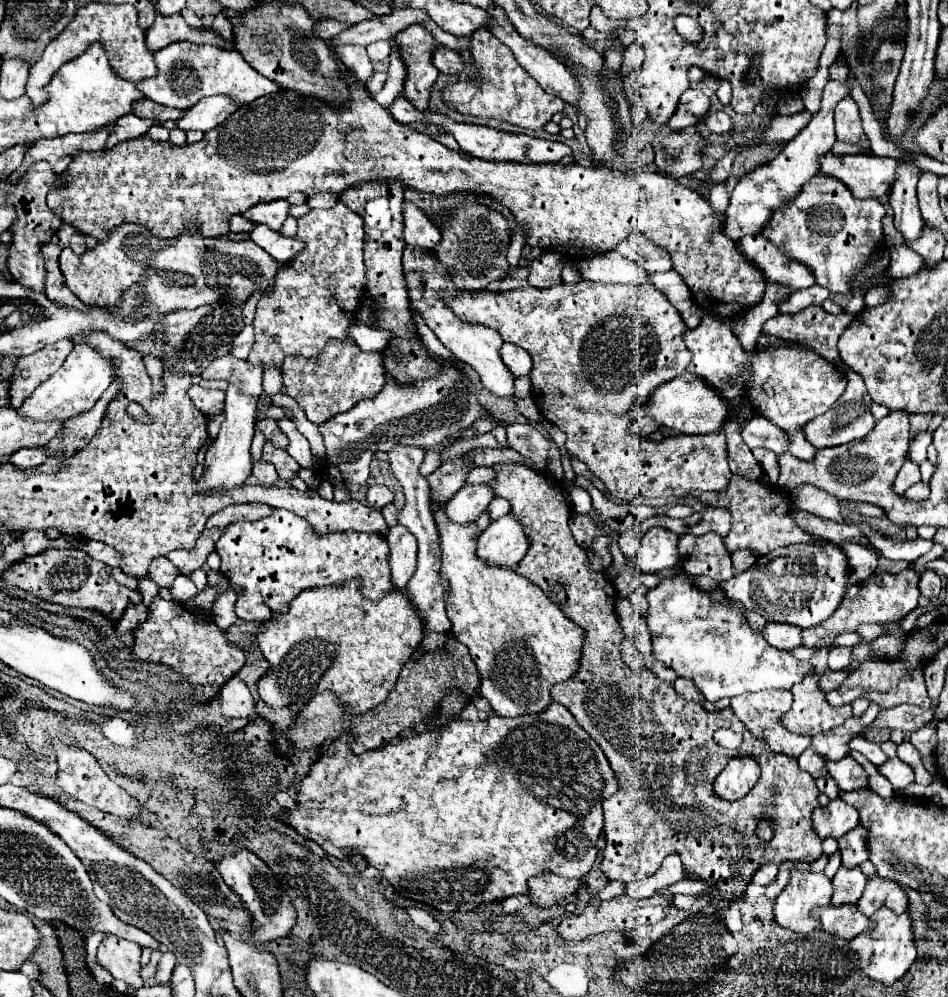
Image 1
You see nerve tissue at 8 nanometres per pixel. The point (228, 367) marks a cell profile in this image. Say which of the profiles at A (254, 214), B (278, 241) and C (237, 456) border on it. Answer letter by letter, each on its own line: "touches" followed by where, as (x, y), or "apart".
A: apart
B: apart
C: touches (242, 390)

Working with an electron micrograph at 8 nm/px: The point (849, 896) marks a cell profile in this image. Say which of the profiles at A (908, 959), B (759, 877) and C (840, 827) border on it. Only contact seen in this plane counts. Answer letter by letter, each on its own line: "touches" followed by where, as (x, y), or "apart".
A: apart
B: apart
C: apart

